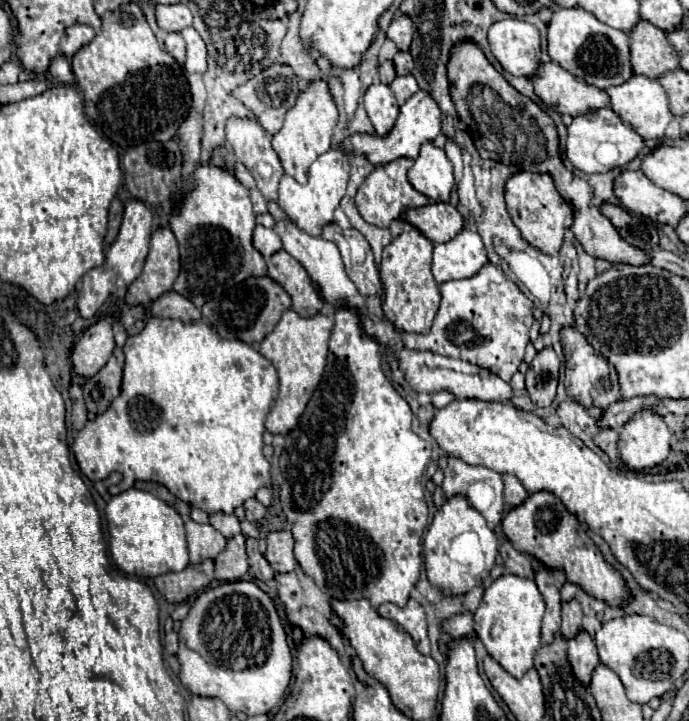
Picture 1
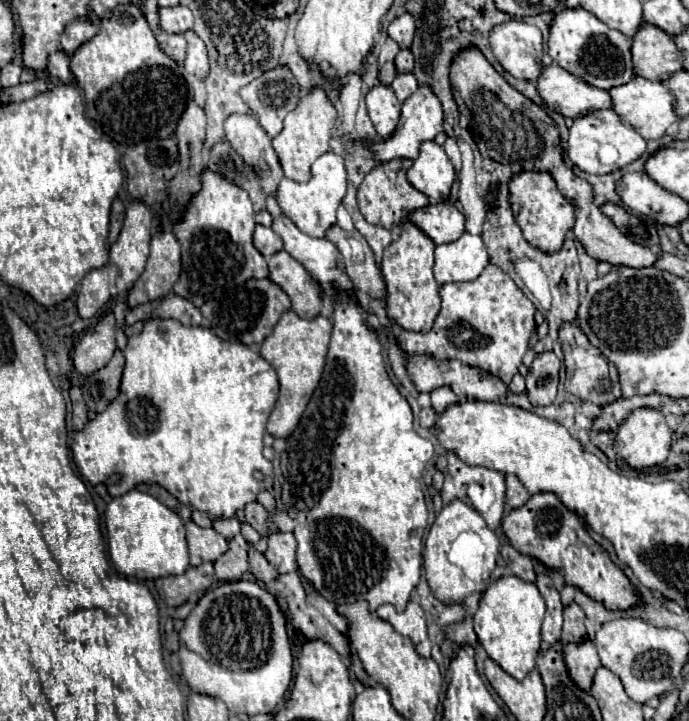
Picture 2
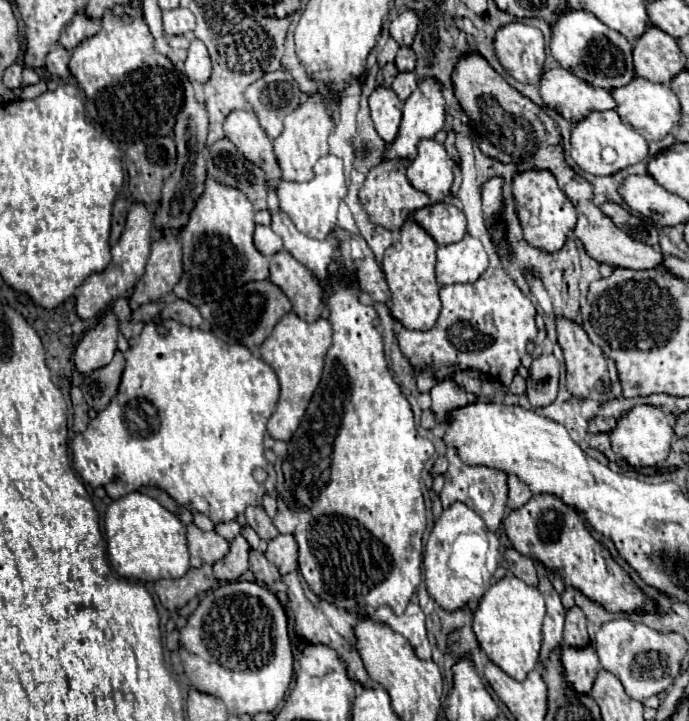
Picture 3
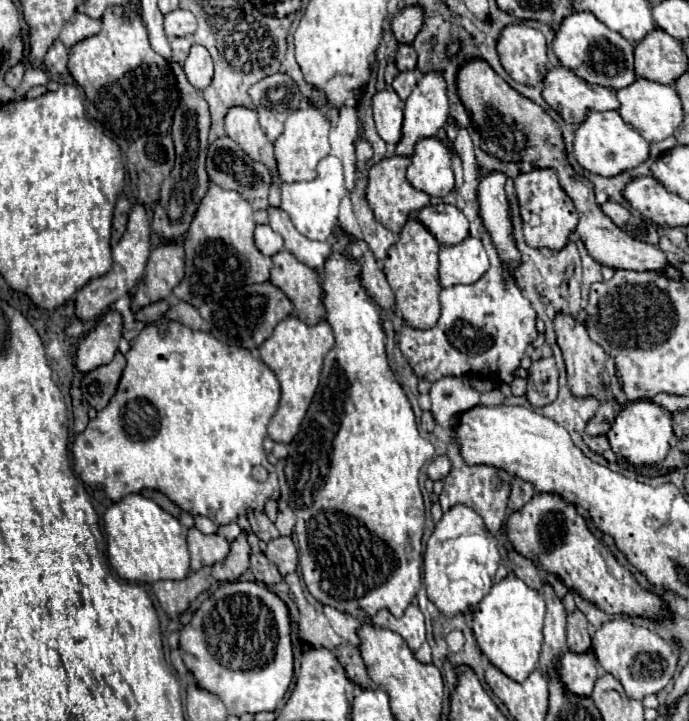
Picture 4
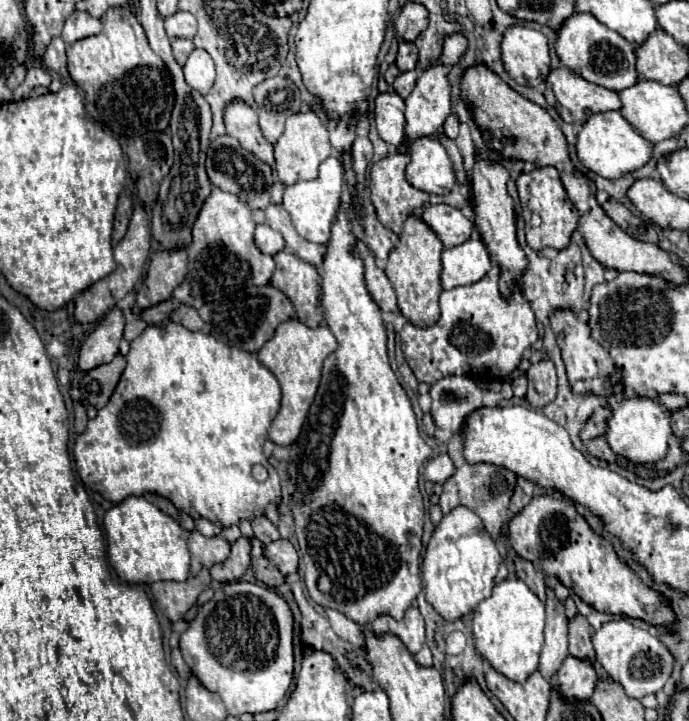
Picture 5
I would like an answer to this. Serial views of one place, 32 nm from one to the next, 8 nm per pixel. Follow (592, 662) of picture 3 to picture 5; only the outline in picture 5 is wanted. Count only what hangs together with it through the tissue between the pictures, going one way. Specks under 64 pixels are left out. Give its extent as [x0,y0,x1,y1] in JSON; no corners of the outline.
[554,656,596,700]

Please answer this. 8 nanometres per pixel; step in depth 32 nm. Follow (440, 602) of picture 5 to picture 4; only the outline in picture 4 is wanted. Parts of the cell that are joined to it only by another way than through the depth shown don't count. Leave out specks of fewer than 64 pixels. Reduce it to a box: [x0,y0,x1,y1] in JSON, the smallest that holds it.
[424,506,500,618]

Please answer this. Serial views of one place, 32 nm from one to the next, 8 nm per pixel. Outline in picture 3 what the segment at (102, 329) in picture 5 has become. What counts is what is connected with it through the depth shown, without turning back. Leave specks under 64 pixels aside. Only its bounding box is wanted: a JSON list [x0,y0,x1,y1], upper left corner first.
[74,310,118,374]

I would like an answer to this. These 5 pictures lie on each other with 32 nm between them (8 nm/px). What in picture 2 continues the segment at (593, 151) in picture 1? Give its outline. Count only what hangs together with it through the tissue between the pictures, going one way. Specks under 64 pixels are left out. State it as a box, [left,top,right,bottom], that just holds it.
[568,110,646,174]

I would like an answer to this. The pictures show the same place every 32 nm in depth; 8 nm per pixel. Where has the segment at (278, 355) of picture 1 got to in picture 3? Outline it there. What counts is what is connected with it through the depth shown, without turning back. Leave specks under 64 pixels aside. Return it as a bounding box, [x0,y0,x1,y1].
[260,312,332,442]

